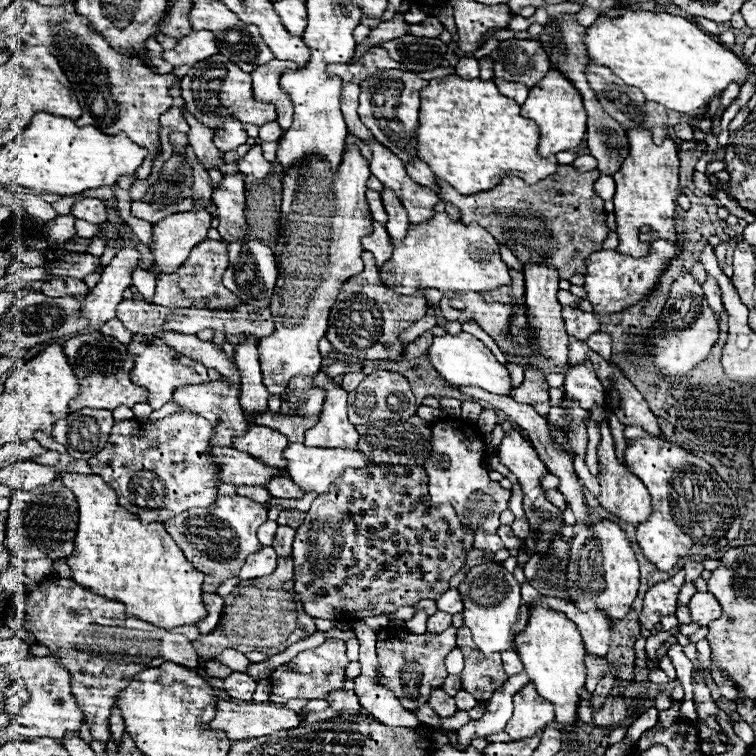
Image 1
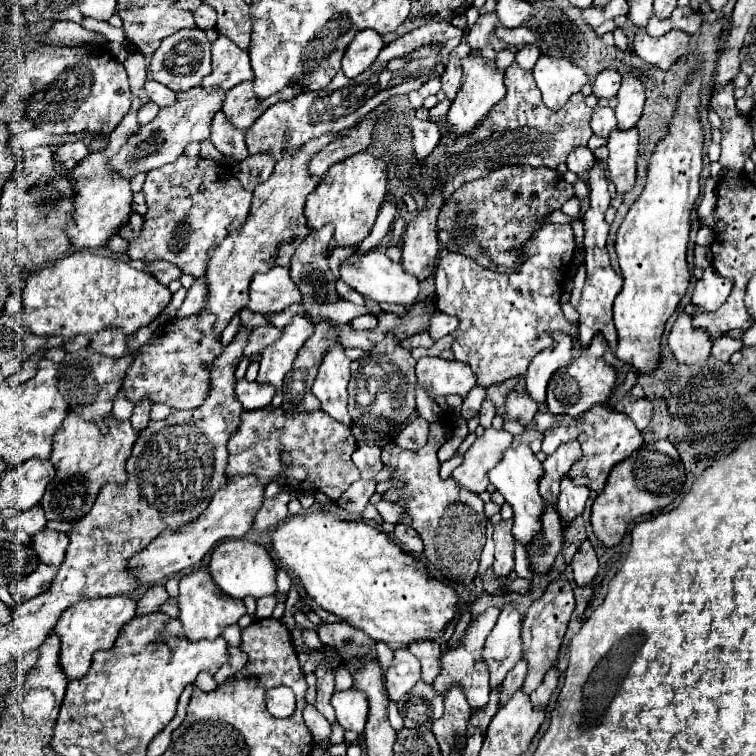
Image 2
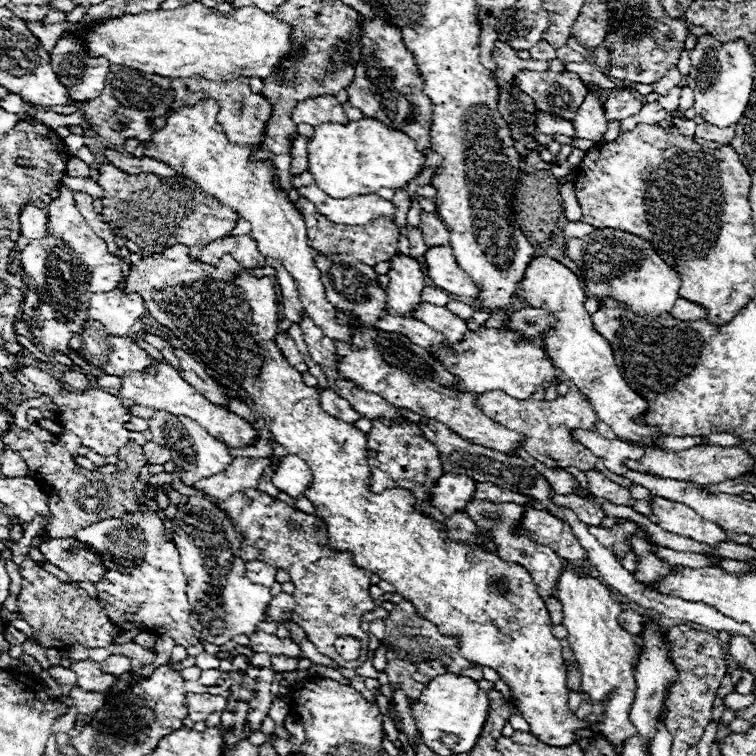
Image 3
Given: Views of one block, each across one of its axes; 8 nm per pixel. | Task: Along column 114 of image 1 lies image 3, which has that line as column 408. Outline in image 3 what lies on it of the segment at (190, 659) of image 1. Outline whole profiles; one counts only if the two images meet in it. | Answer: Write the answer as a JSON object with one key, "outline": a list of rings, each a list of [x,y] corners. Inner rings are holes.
{"outline":[[[402,600],[390,614],[388,618],[384,620],[386,624],[386,648],[388,648],[388,668],[384,668],[384,672],[388,674],[390,682],[394,686],[400,686],[408,700],[412,698],[418,698],[420,692],[432,678],[440,676],[440,674],[448,674],[448,672],[460,672],[464,668],[472,668],[474,664],[464,660],[460,656],[460,648],[458,648],[458,642],[450,636],[444,636],[438,632],[438,628],[420,618],[416,614],[416,608],[408,602],[408,600]],[[416,684],[416,686],[414,686]],[[422,684],[422,686],[418,686]]]}

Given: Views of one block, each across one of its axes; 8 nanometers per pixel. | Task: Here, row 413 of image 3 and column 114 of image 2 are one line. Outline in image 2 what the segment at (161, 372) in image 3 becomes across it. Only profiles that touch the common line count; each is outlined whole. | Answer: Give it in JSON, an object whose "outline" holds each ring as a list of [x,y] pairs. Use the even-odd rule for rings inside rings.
{"outline":[[[104,150],[90,152],[72,172],[76,180],[76,216],[66,226],[68,238],[76,248],[100,248],[106,246],[108,238],[118,232],[122,224],[126,224],[128,214],[132,210],[132,190],[130,180],[124,180],[116,170],[112,170],[110,158]]]}

